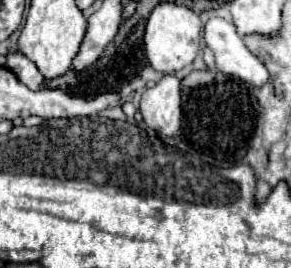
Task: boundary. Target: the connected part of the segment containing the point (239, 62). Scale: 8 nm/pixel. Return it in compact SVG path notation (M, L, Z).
M211 18L203 28L203 38L205 46L215 54L215 66L219 72L237 76L253 86L263 86L269 80L267 68L257 56L247 50L233 22Z

